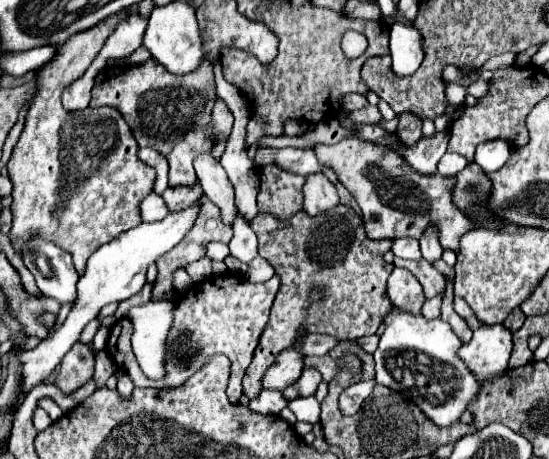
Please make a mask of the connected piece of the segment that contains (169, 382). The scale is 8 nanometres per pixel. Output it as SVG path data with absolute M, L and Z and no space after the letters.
M224 272L218 276L210 276L204 282L194 284L180 304L174 308L172 330L168 334L168 350L166 350L166 376L162 380L150 380L140 370L130 340L110 340L110 354L112 358L124 366L128 376L132 378L134 386L140 388L174 388L184 384L192 374L196 374L210 356L224 354L232 362L232 378L228 386L230 402L238 404L242 396L242 376L252 362L254 350L262 336L262 330L270 316L270 306L278 292L278 276L272 276L268 282L252 284L242 274Z

